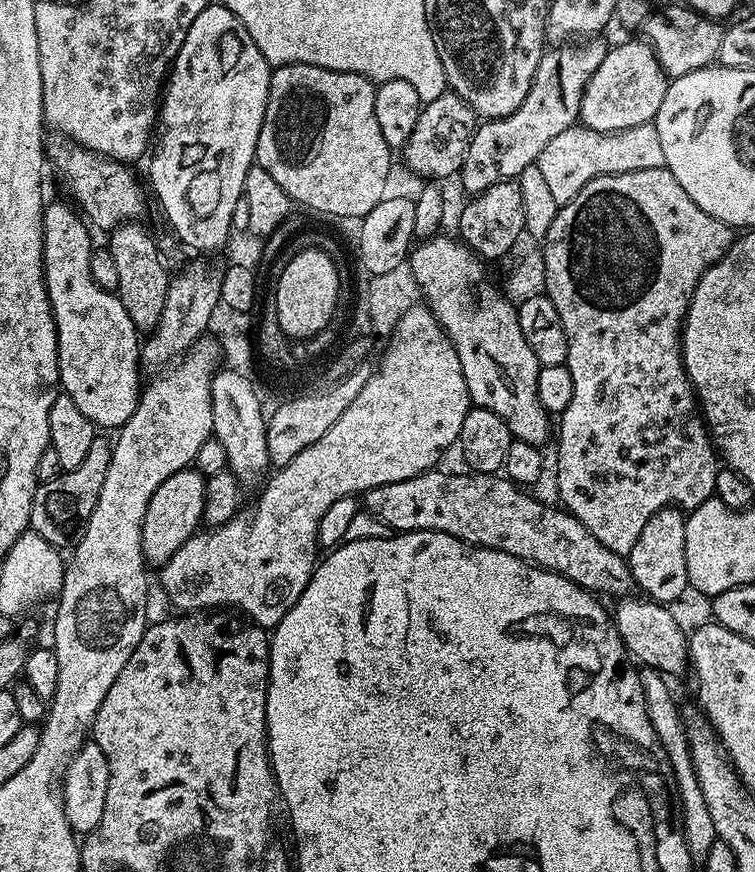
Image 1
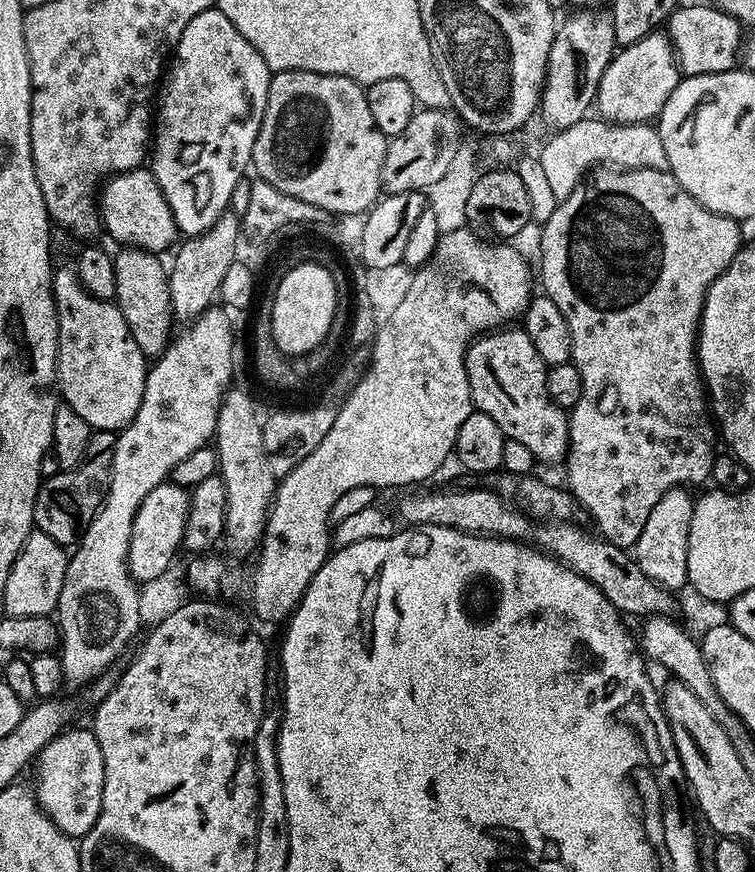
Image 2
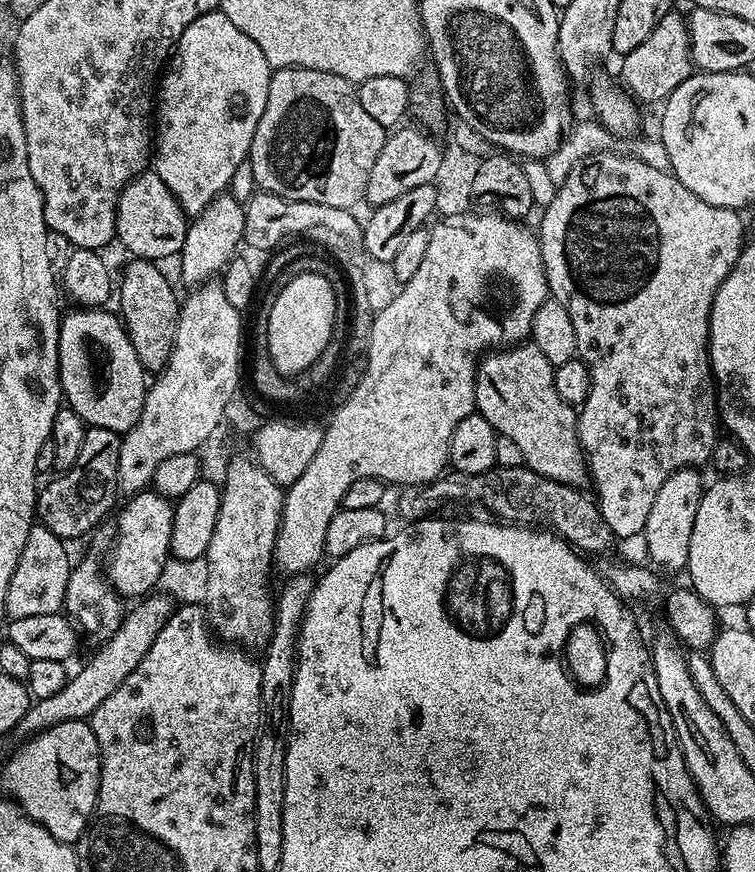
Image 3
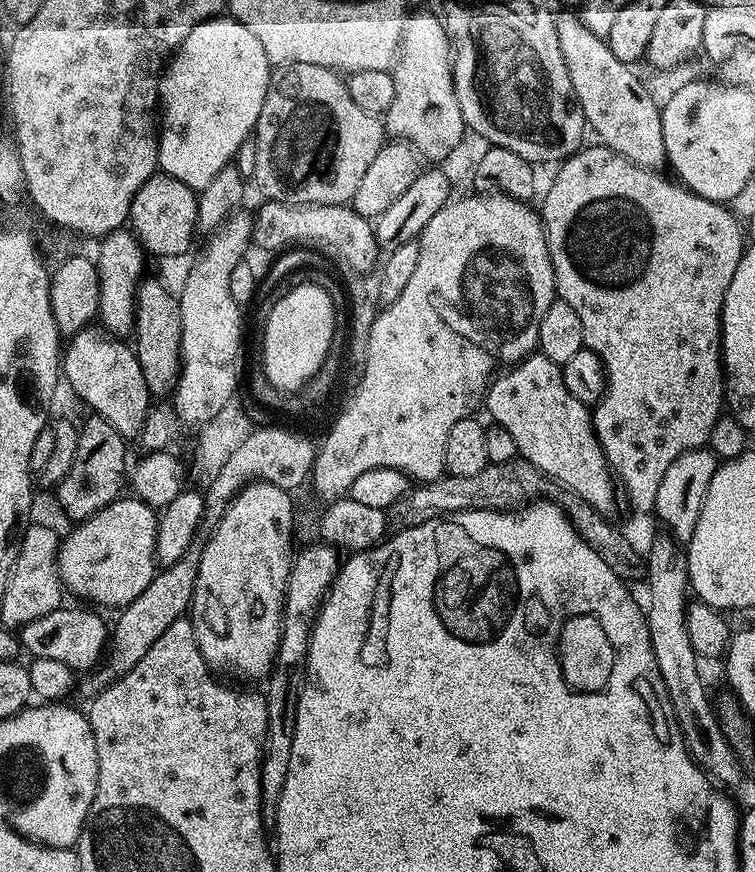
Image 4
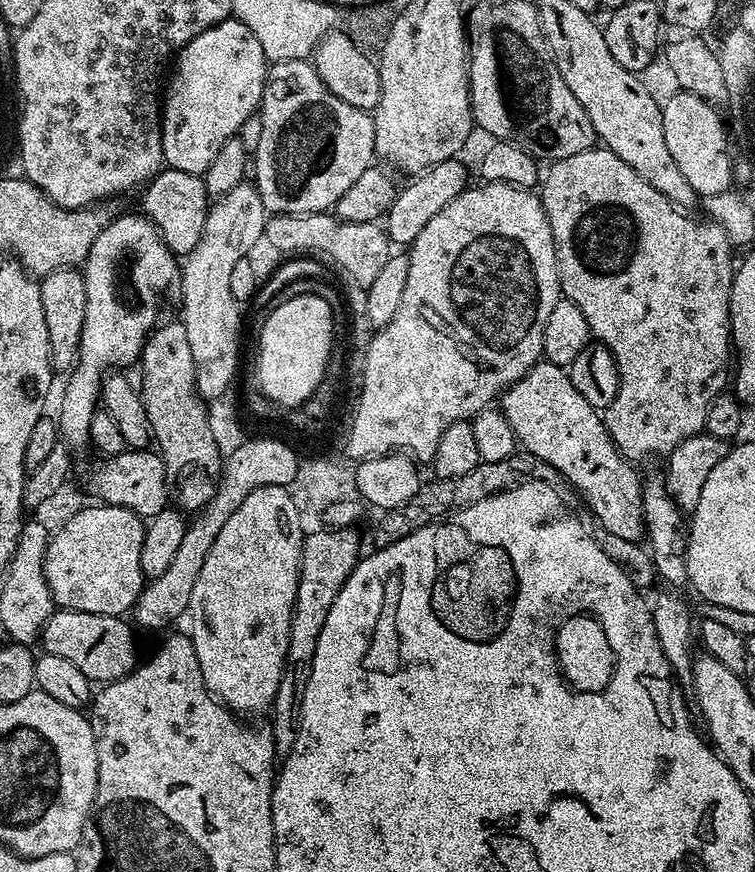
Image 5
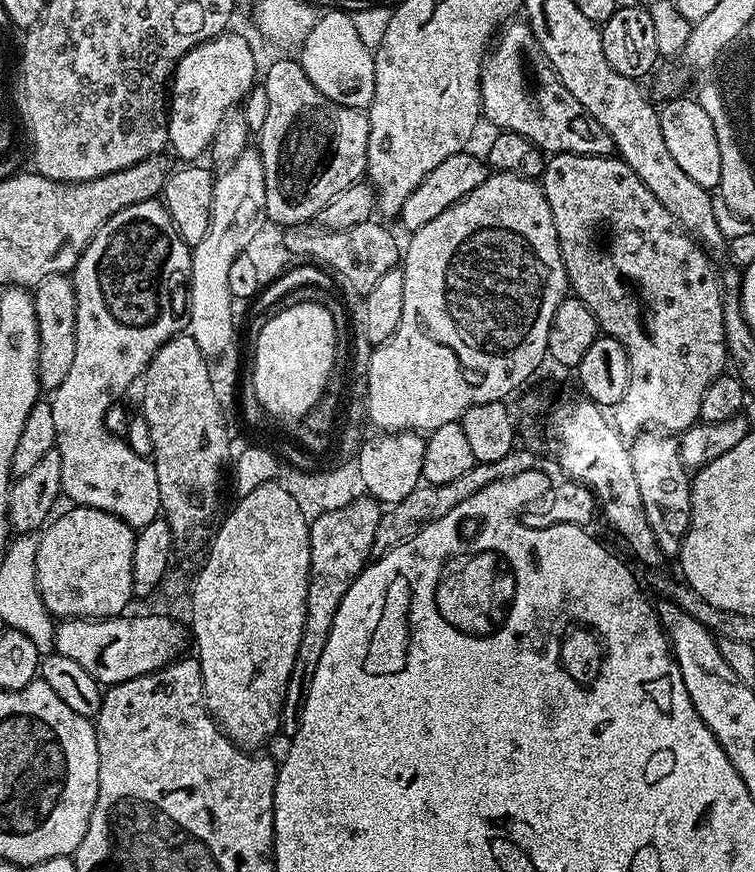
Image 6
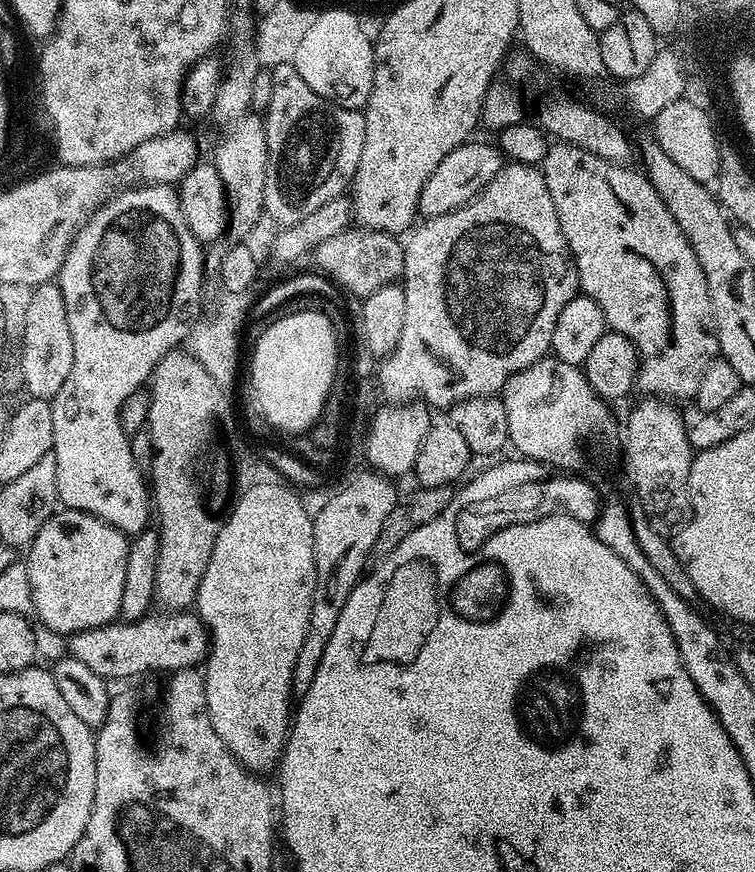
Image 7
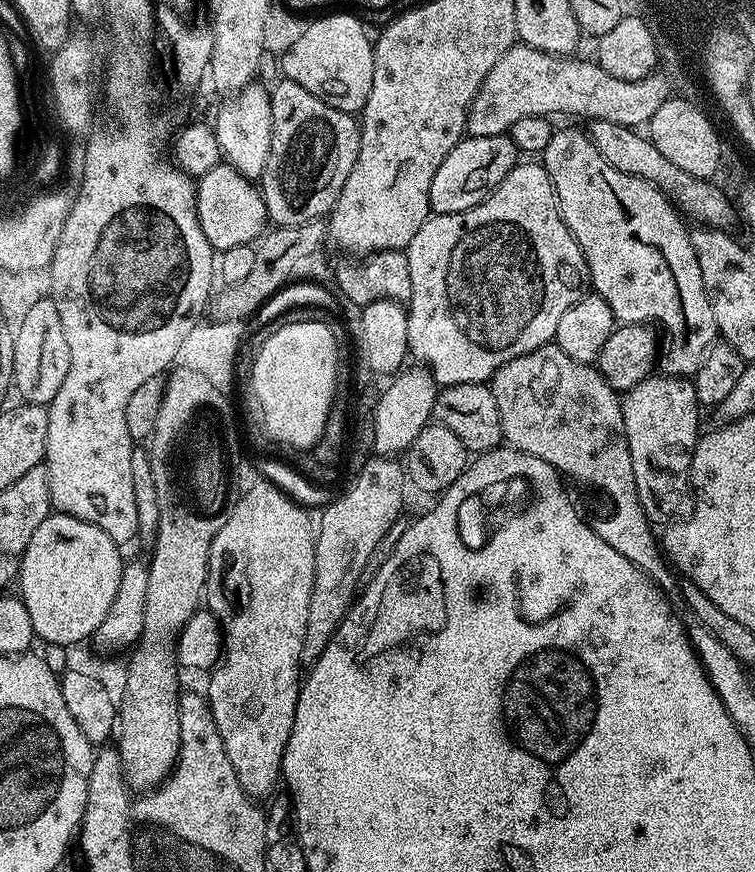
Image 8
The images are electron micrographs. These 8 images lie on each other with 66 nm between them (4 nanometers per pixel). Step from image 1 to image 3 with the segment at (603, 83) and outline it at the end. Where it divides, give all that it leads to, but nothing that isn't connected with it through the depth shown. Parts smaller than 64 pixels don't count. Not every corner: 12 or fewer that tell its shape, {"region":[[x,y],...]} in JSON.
{"region":[[668,12],[621,59],[637,101],[662,102],[693,75],[687,19]]}

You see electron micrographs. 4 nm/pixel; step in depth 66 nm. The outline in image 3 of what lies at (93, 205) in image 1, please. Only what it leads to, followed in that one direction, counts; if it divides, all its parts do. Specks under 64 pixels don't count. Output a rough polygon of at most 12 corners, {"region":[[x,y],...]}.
{"region":[[155,170],[120,191],[116,240],[129,257],[179,257],[189,223]]}

